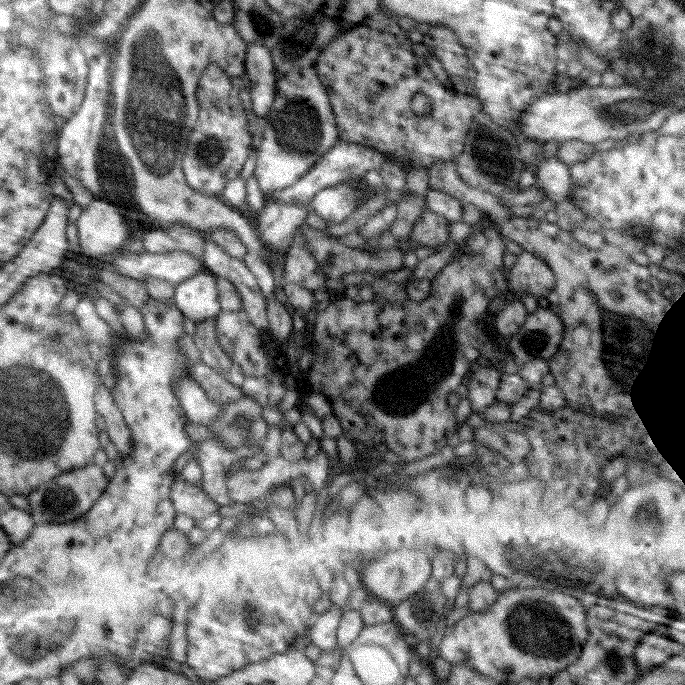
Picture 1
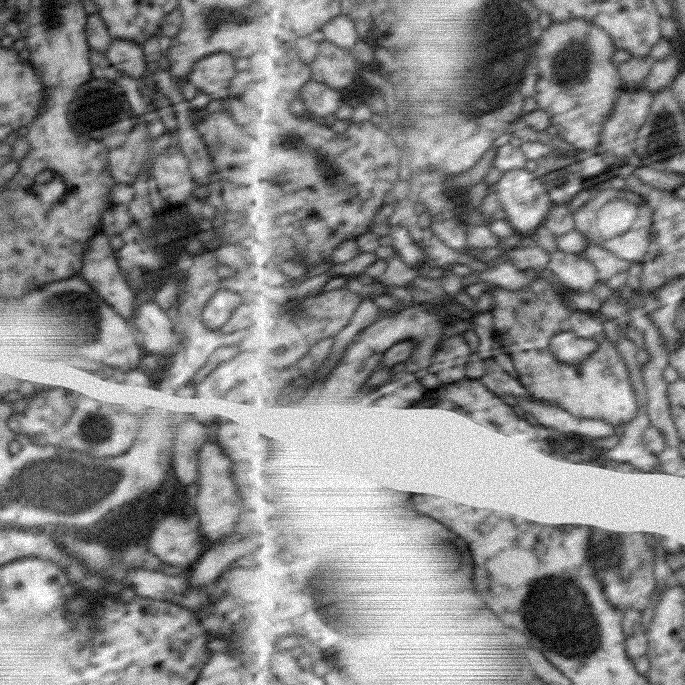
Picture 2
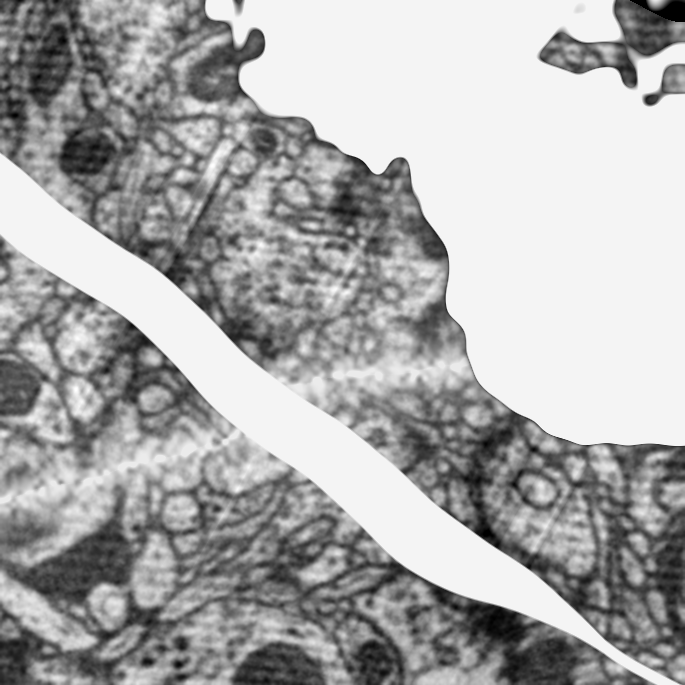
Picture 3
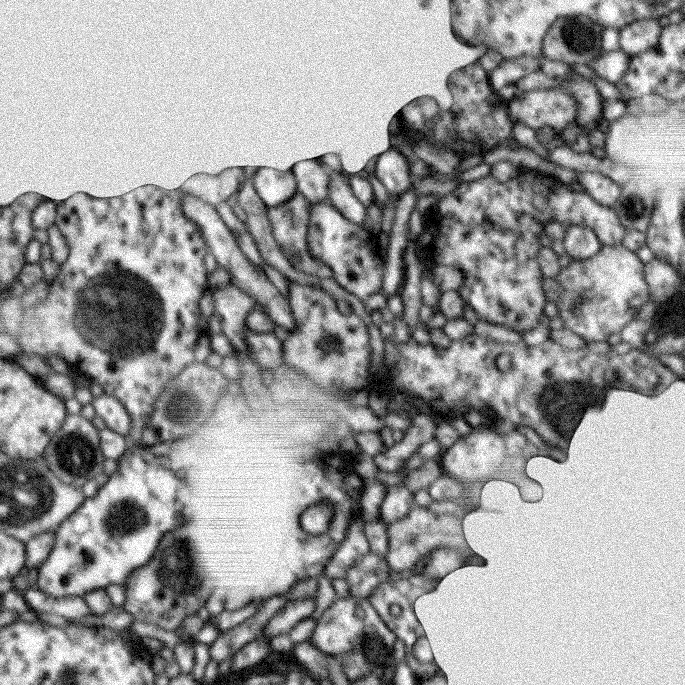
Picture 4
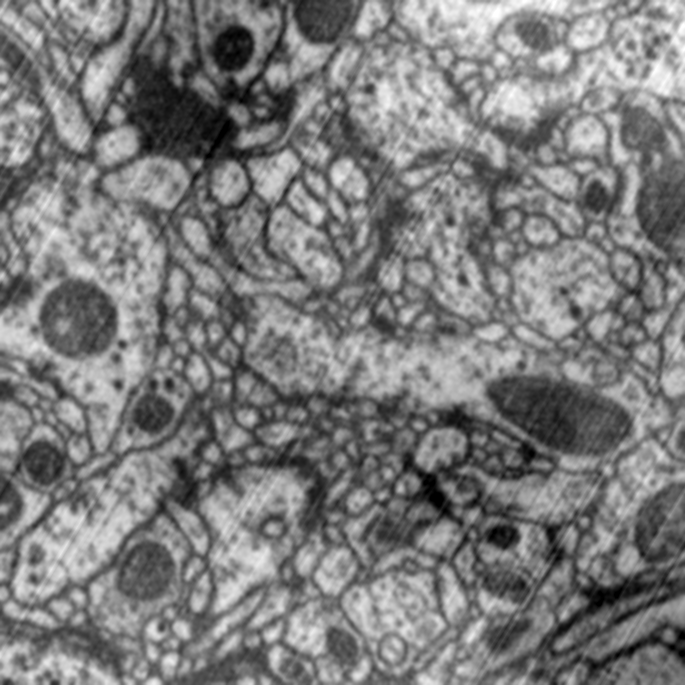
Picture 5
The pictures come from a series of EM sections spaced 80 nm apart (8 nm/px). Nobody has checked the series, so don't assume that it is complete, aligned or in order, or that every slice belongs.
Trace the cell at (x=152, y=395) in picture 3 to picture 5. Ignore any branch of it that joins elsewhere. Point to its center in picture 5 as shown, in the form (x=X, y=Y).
(x=346, y=176)

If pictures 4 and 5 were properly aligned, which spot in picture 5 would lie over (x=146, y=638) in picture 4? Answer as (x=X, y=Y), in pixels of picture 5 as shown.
(x=117, y=645)

